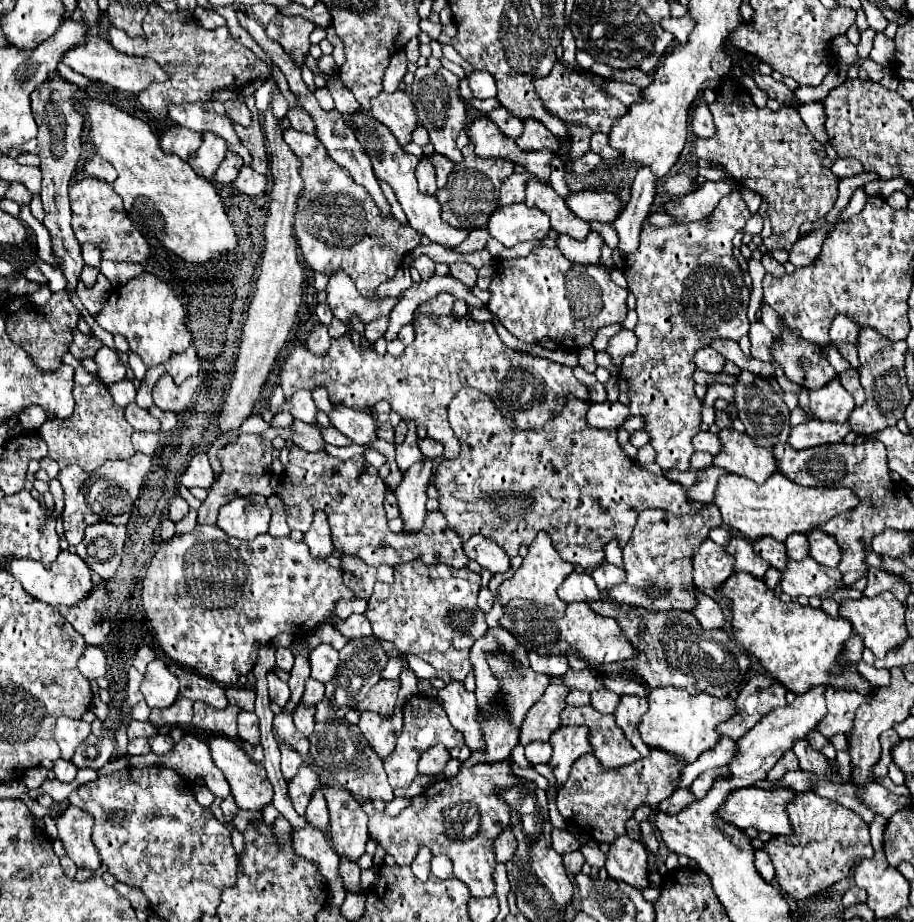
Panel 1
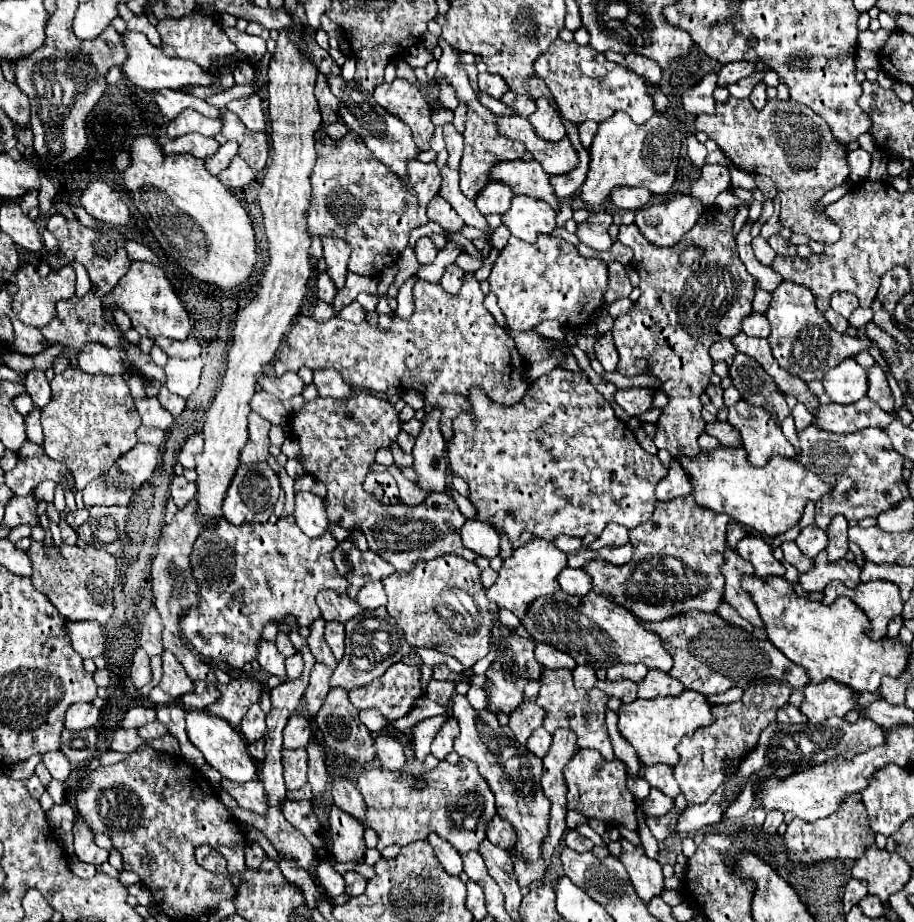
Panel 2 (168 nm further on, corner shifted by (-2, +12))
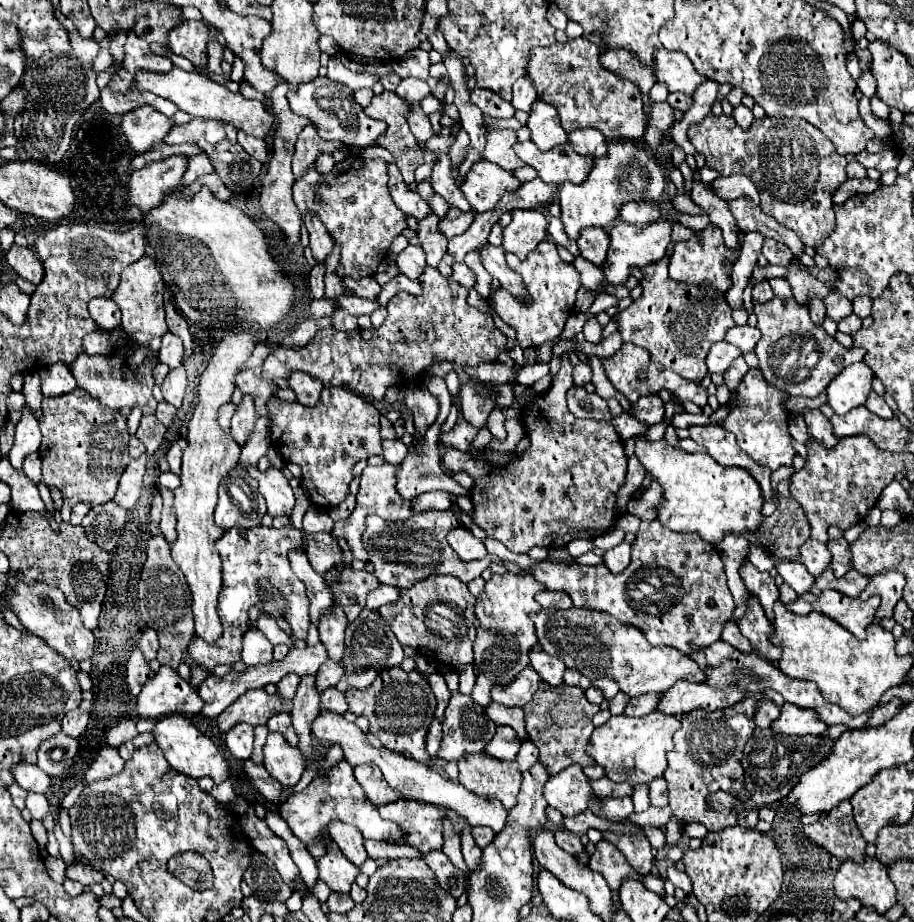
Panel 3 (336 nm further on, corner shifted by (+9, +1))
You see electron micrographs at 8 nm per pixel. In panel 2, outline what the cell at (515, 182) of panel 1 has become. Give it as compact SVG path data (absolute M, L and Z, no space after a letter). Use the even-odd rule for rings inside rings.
M491 181L477 197L475 205L477 209L487 215L487 213L505 213L507 207L511 205L511 187L505 185L503 181Z

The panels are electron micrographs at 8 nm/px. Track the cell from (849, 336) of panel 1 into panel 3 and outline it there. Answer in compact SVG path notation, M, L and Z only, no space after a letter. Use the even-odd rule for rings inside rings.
M832 292L832 294L824 296L824 304L826 304L826 316L830 316L836 322L842 320L844 316L852 314L852 302L838 292Z

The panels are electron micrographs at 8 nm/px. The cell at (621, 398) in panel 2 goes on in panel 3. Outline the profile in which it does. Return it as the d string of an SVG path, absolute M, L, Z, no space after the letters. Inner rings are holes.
M644 396L632 404L632 414L648 424L660 424L664 420L664 402L660 396Z

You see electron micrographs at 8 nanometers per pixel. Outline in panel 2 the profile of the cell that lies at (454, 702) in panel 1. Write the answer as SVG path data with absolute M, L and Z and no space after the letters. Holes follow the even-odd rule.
M453 693L451 695L451 709L453 717L459 721L461 733L455 739L455 751L459 757L467 757L479 765L479 773L487 779L491 791L495 793L497 801L497 813L499 817L507 819L517 829L517 847L515 853L525 861L539 861L543 857L543 841L549 835L549 809L551 801L543 793L539 781L543 773L543 759L535 757L527 751L525 745L521 745L515 739L509 739L497 717L489 711L477 711L469 705L465 695ZM511 757L519 757L519 769L509 773L505 763Z

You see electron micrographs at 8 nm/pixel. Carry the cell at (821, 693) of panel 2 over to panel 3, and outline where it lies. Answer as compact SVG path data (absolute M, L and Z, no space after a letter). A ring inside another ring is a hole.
M788 702L780 708L780 716L772 722L770 728L774 734L784 736L806 736L806 734L820 736L828 730L826 724L818 720L814 710L804 710Z

